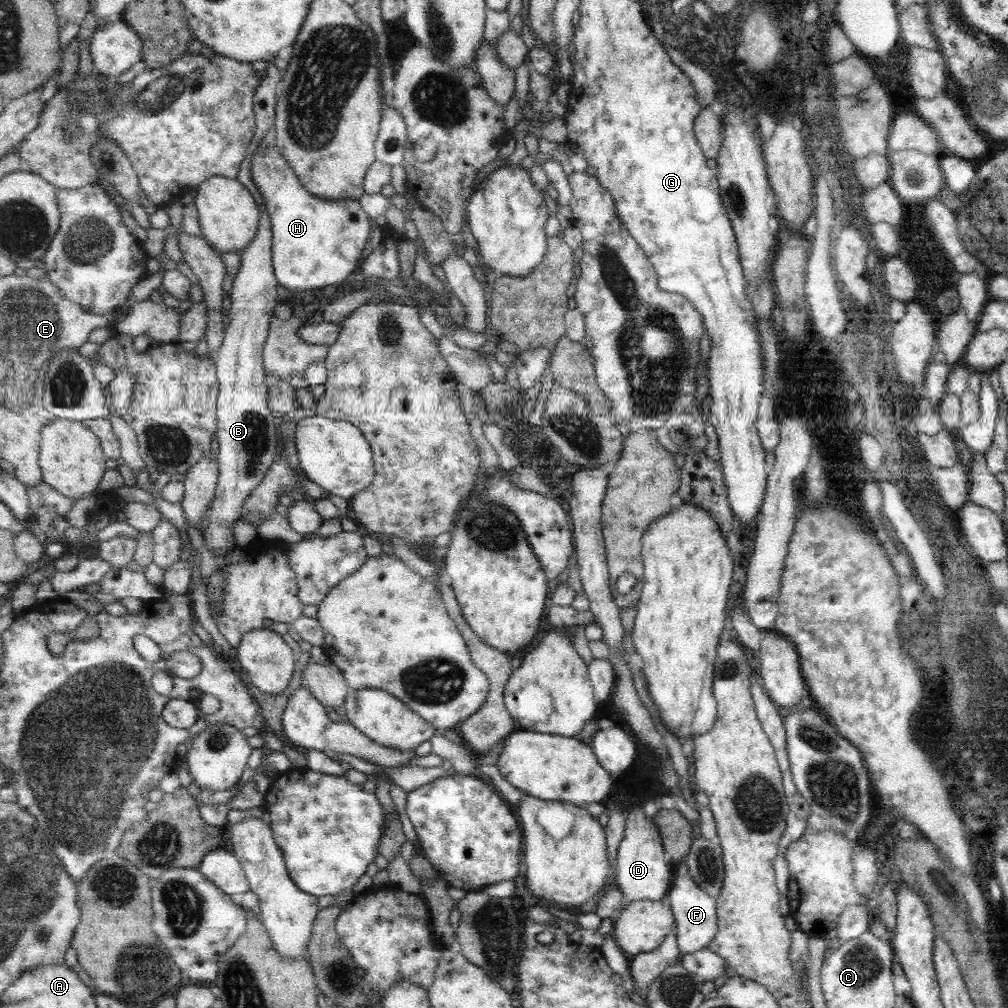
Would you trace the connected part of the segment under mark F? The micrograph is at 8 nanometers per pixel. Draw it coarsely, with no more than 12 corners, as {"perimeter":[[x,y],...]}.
{"perimeter":[[681,867],[667,894],[683,956],[710,947],[717,901]]}

